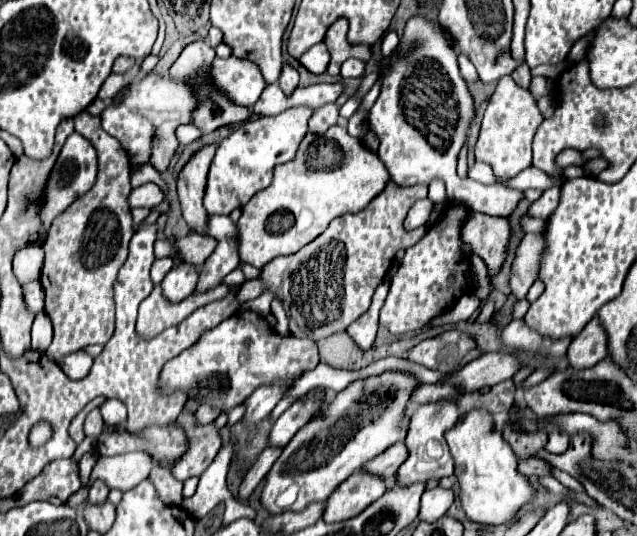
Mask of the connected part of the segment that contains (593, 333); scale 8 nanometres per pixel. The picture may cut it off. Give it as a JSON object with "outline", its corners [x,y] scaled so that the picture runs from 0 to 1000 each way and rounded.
{"outline":[[[936,590],[898,634],[898,642],[892,649],[892,672],[895,672],[895,683],[911,690],[911,687],[932,683],[936,675],[942,675],[951,664],[954,664],[954,627]]]}

